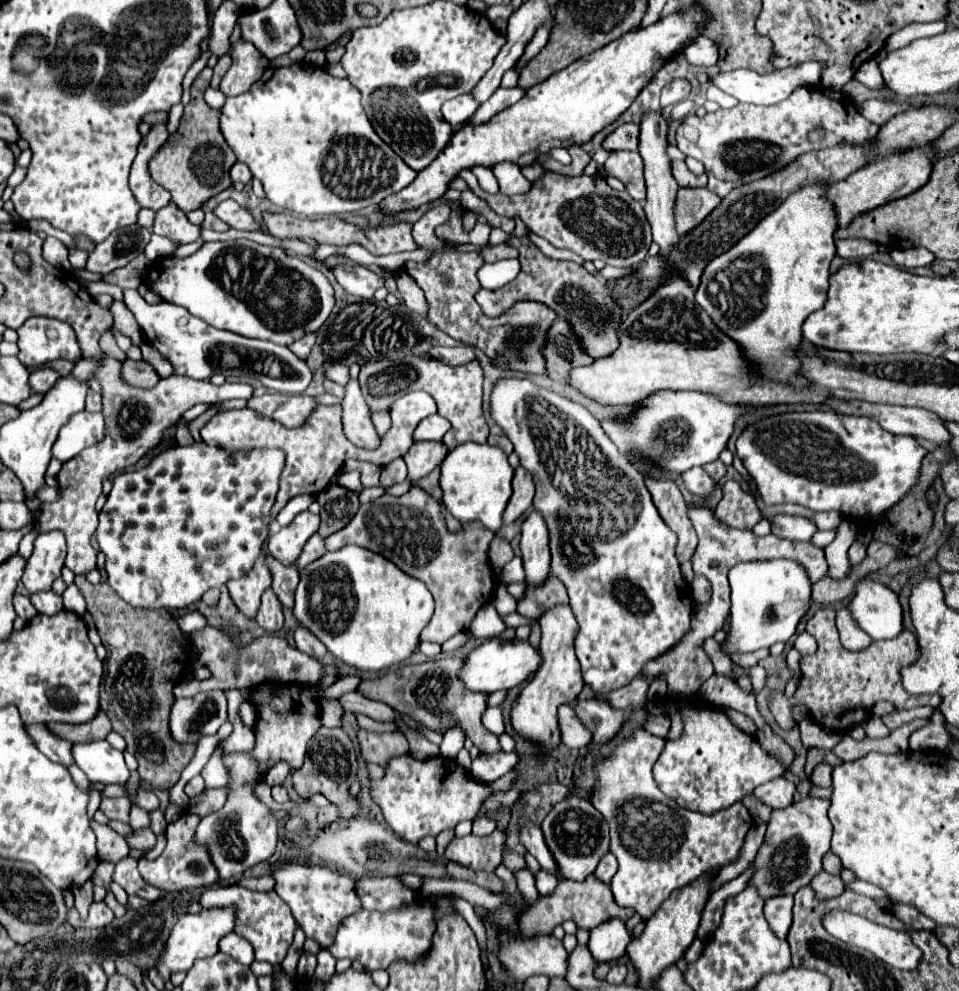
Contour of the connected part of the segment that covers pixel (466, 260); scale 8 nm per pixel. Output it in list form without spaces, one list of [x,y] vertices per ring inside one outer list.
[[[440,203],[428,209],[412,229],[414,241],[418,247],[432,251],[432,259],[426,265],[418,265],[408,261],[404,265],[406,273],[420,285],[428,301],[428,321],[436,325],[440,331],[450,337],[462,341],[464,345],[472,345],[480,349],[494,367],[512,369],[522,373],[540,373],[546,375],[546,359],[542,355],[542,347],[548,341],[548,329],[556,321],[556,313],[544,303],[536,301],[520,301],[514,303],[500,317],[486,317],[478,307],[474,295],[480,291],[480,281],[476,277],[478,269],[484,265],[484,257],[480,253],[456,253],[452,243],[442,243],[442,239],[434,239],[434,229],[450,217],[450,207]]]

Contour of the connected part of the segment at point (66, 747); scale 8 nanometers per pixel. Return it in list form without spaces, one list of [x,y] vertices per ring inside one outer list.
[[[44,723],[26,725],[26,731],[28,731],[32,743],[38,747],[38,751],[42,751],[48,759],[52,759],[54,763],[60,763],[64,767],[74,763],[74,759],[70,759],[72,745],[66,743],[64,739],[58,739]]]

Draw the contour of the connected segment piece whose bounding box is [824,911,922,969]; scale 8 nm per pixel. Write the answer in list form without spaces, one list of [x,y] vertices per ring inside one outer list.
[[[832,911],[832,913],[828,913],[824,917],[824,927],[836,939],[840,939],[844,943],[850,943],[850,945],[856,945],[856,947],[862,947],[862,949],[874,953],[878,959],[882,959],[884,963],[888,963],[892,967],[914,969],[920,963],[922,951],[918,951],[918,947],[912,943],[912,939],[904,931],[896,931],[896,929],[890,929],[890,927],[876,925],[876,923],[872,923],[872,921],[868,921],[868,919],[860,917],[860,915],[848,913],[848,911]]]

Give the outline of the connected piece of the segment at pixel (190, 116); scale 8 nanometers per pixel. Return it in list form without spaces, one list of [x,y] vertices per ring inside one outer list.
[[[204,67],[196,81],[192,83],[192,99],[184,109],[176,133],[168,137],[168,141],[158,149],[158,153],[148,163],[152,179],[170,193],[172,203],[184,213],[200,209],[204,201],[232,185],[230,169],[236,163],[236,155],[234,151],[230,151],[228,143],[224,141],[218,129],[220,111],[214,111],[204,103],[204,89],[210,85],[210,77],[212,69]]]

